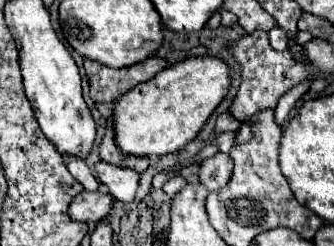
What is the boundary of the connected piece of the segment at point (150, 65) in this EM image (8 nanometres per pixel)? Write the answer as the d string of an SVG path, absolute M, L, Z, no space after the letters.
M149 57L143 63L127 69L109 69L97 61L85 59L85 73L91 87L91 99L95 103L113 103L119 95L131 91L135 85L149 81L153 75L163 71L167 63L159 57Z

